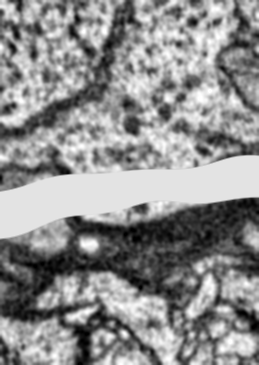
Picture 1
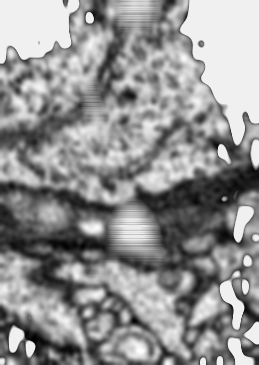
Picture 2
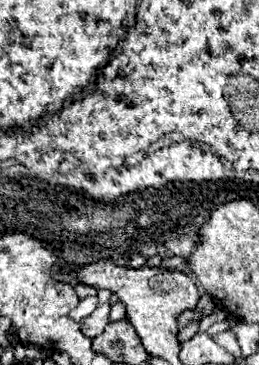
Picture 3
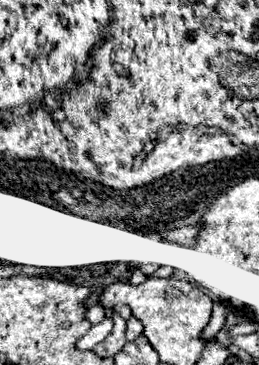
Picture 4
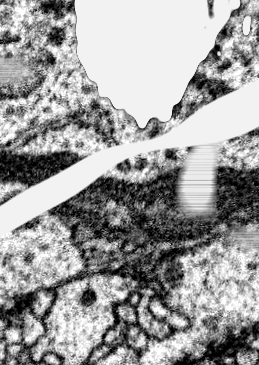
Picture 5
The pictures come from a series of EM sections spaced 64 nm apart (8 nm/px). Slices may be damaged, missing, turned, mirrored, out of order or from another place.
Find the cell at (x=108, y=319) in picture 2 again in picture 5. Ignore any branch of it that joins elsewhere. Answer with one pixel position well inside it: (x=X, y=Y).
(x=147, y=322)

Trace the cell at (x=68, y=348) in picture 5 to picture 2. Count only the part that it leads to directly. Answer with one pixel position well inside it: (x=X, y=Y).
(x=154, y=295)

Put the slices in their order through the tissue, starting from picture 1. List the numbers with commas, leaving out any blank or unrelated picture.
1, 2, 3, 4, 5

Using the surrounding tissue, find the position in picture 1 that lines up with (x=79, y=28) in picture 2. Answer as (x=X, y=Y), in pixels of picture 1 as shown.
(x=73, y=11)

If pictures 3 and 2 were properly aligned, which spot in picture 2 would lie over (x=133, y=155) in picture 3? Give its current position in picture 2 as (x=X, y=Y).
(x=136, y=159)

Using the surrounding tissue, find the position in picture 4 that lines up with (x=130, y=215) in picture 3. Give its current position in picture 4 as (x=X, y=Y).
(x=136, y=211)

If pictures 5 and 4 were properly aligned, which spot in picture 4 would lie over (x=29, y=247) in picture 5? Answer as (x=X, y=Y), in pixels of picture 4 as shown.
(x=243, y=224)

